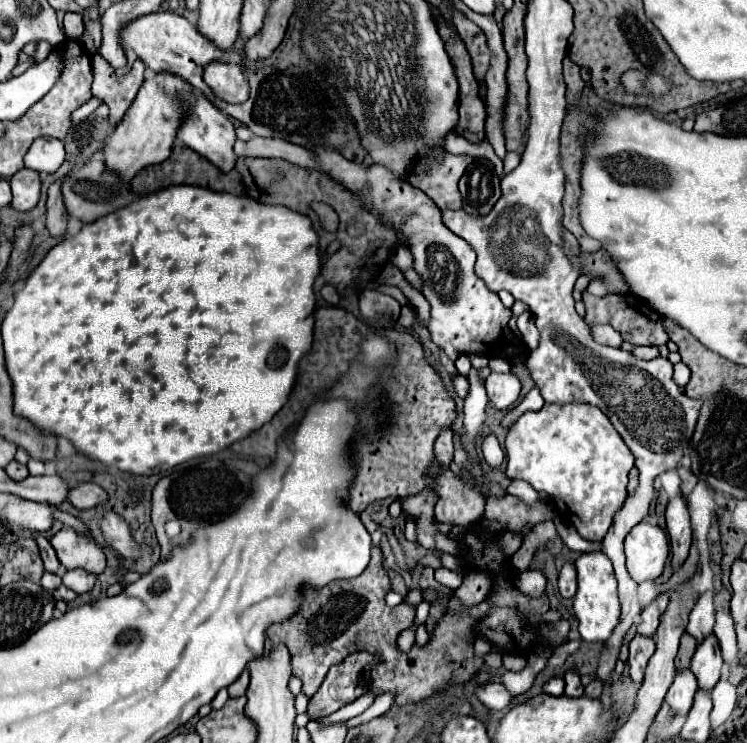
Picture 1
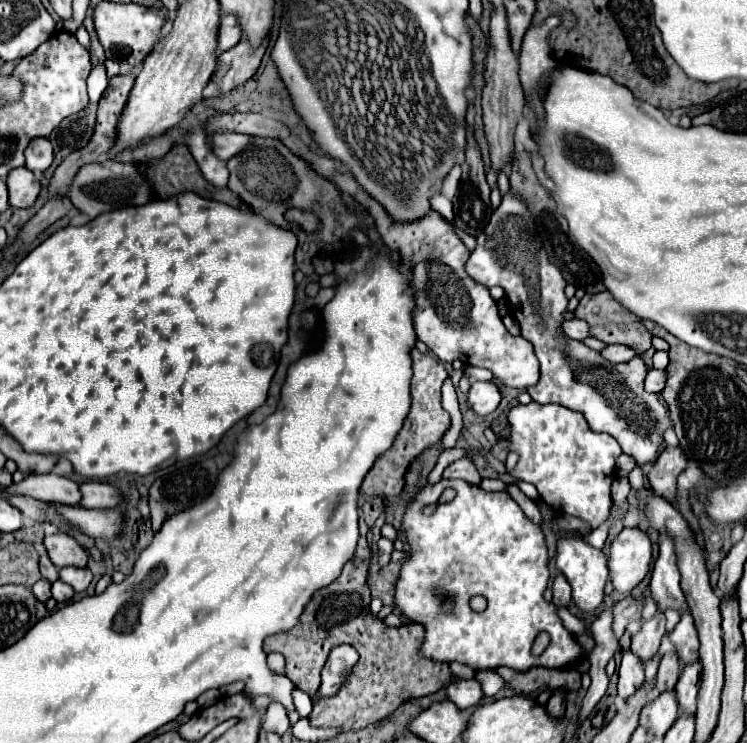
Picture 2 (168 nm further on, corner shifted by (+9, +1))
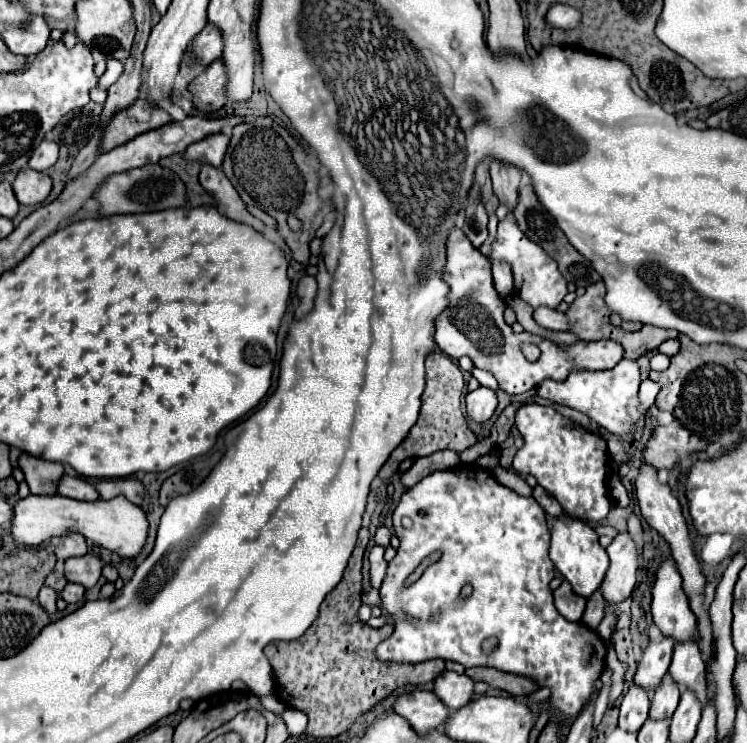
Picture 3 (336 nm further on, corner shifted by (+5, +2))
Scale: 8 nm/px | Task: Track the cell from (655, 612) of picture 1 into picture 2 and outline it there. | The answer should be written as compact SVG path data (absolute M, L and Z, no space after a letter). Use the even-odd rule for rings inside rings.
M656 612L650 620L646 620L642 624L642 628L632 636L632 652L636 656L640 656L642 662L650 660L658 648L660 648L660 640L662 636L666 634L666 618L664 618L664 612Z

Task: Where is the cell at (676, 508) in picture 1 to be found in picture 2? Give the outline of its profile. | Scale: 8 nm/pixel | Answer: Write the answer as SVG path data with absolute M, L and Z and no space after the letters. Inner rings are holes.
M668 534L660 536L660 554L652 570L652 598L656 600L660 610L680 608L684 602L684 592L680 588L680 572L678 572L678 556L676 546Z

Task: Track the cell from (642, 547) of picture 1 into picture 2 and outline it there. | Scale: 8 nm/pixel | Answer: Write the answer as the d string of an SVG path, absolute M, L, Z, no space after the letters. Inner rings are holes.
M624 528L610 546L610 580L620 594L628 594L650 572L652 542L640 528Z

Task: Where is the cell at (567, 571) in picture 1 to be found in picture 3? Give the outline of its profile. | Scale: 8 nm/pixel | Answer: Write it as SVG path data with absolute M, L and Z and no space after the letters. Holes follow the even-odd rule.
M562 581L562 585L554 591L556 609L562 613L562 617L570 621L580 621L586 609L586 599L578 593L574 593L572 585L568 581Z

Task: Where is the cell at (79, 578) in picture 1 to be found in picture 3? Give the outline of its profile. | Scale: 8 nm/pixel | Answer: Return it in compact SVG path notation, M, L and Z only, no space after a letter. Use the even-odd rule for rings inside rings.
M82 555L82 557L70 557L64 561L64 573L66 579L72 583L80 583L86 589L94 587L102 575L104 561L98 555Z

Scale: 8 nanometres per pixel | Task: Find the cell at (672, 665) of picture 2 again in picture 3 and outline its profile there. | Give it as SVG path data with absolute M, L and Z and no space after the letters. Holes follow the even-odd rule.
M670 675L662 681L662 685L656 689L650 705L650 719L670 719L678 707L680 701L680 689L672 681Z

